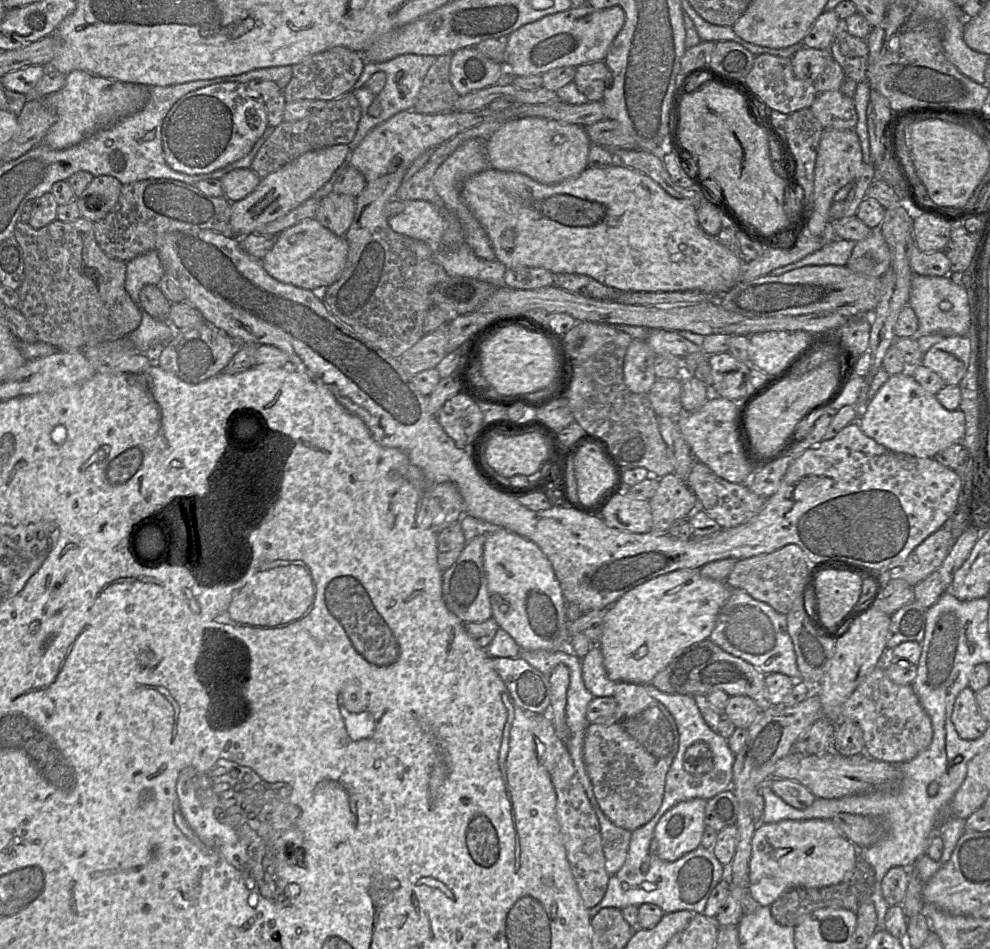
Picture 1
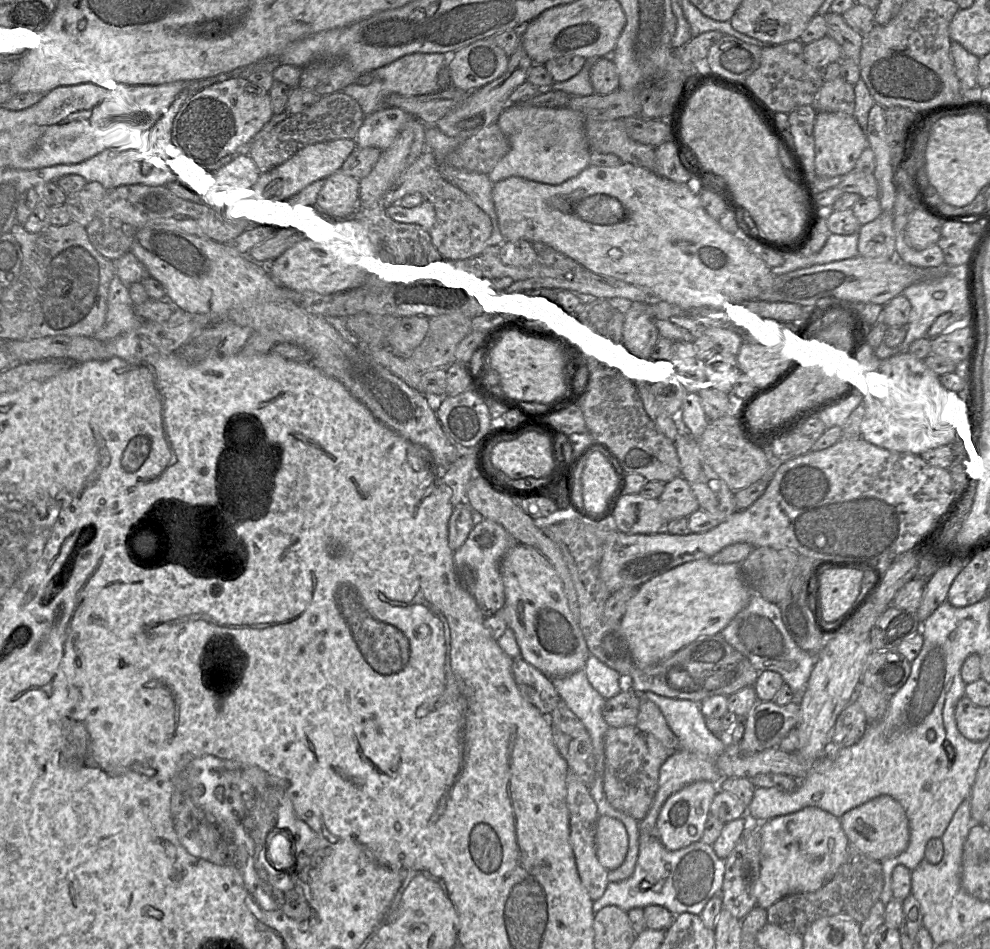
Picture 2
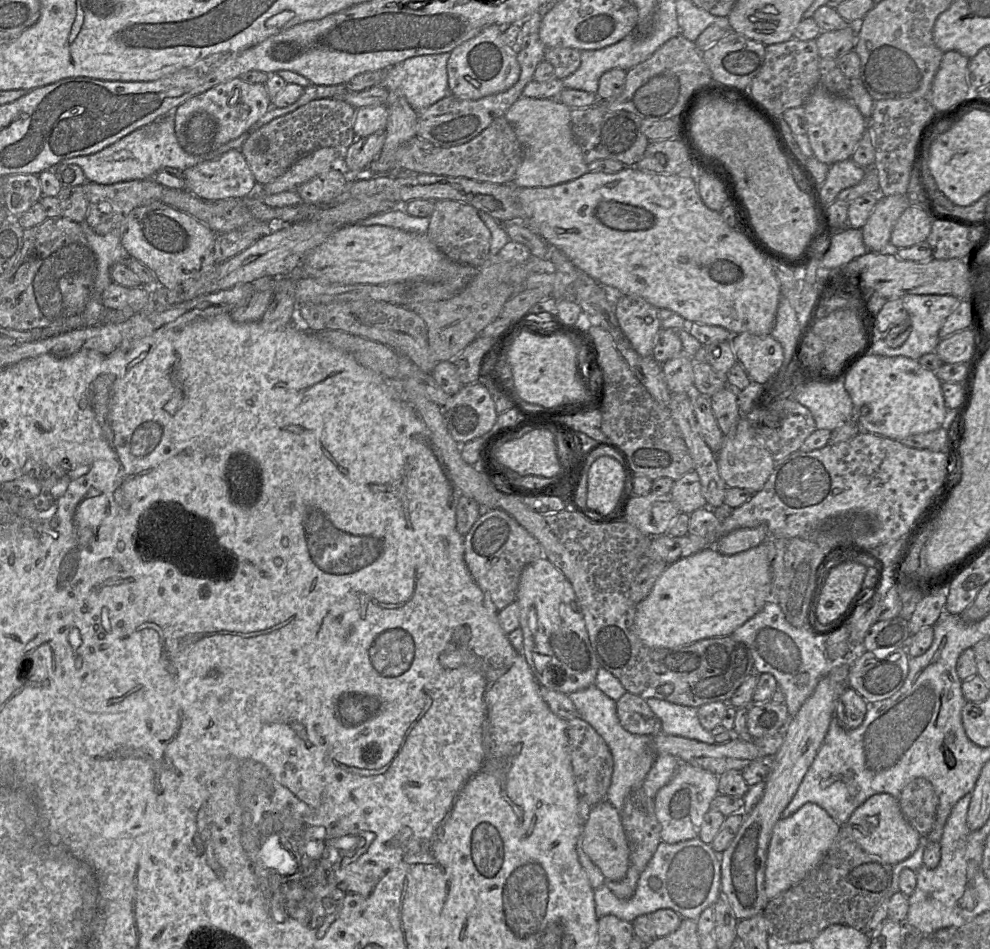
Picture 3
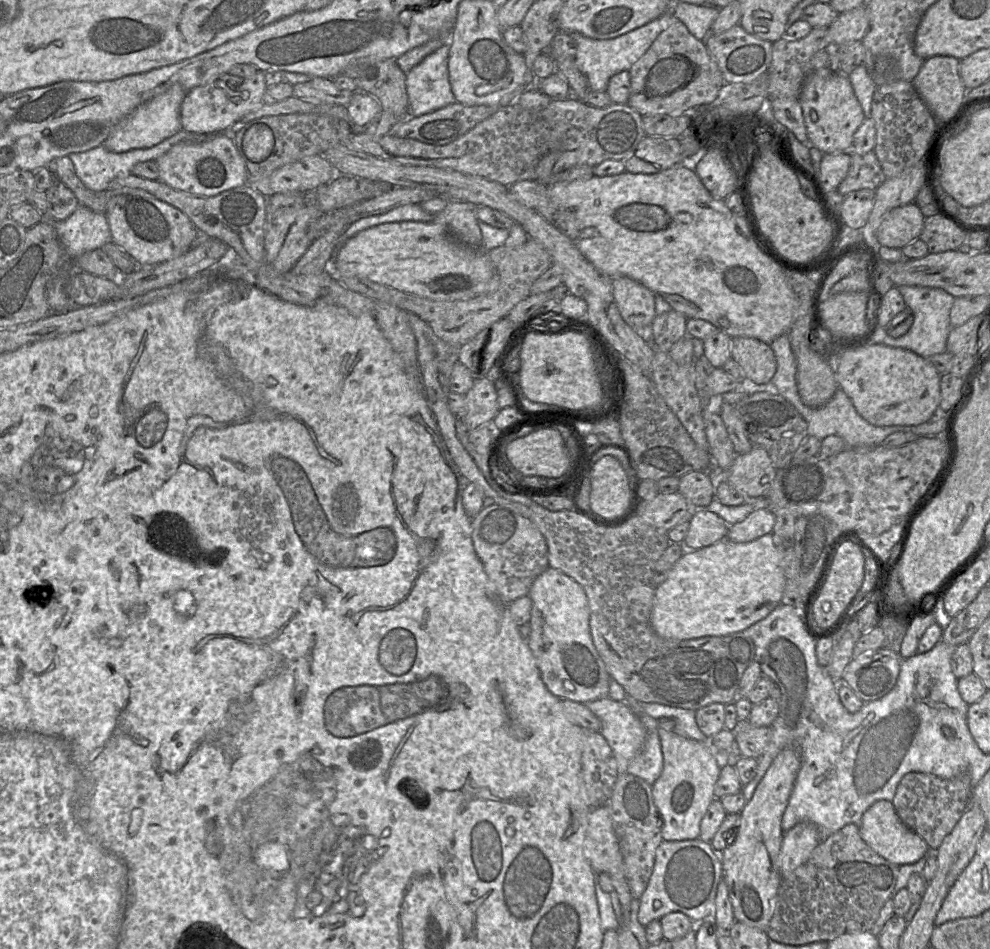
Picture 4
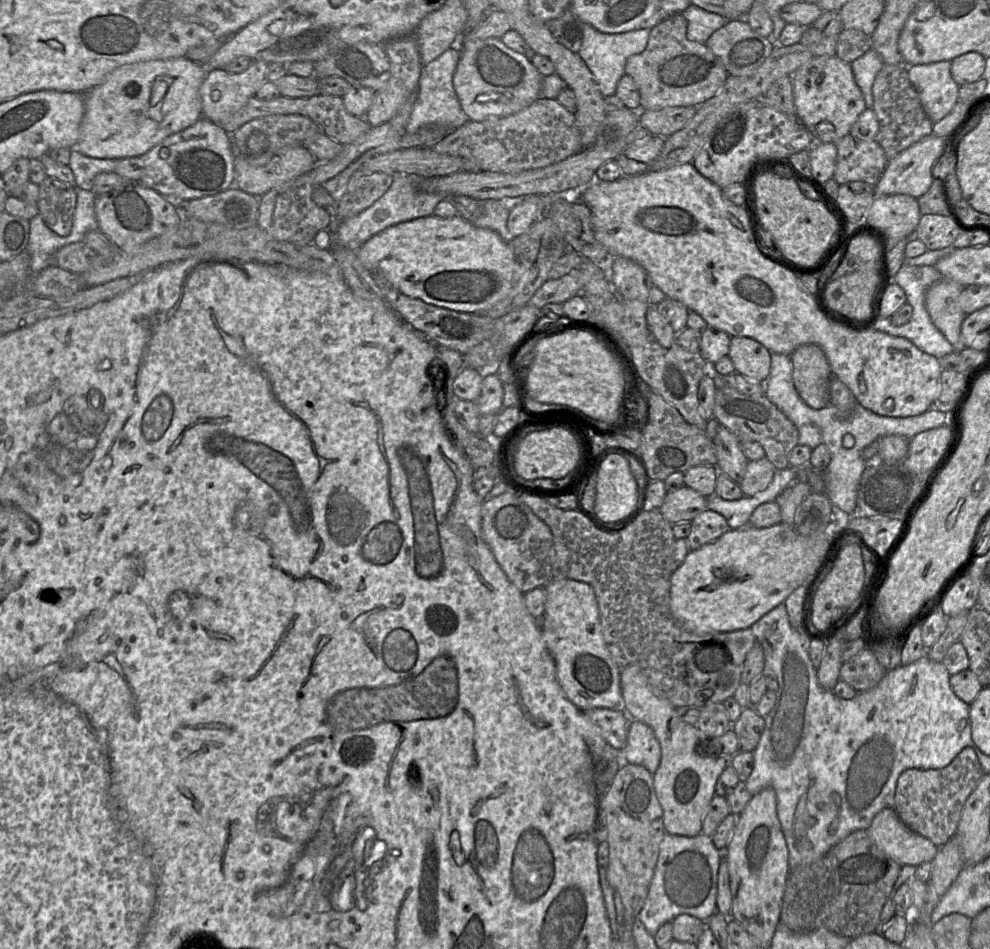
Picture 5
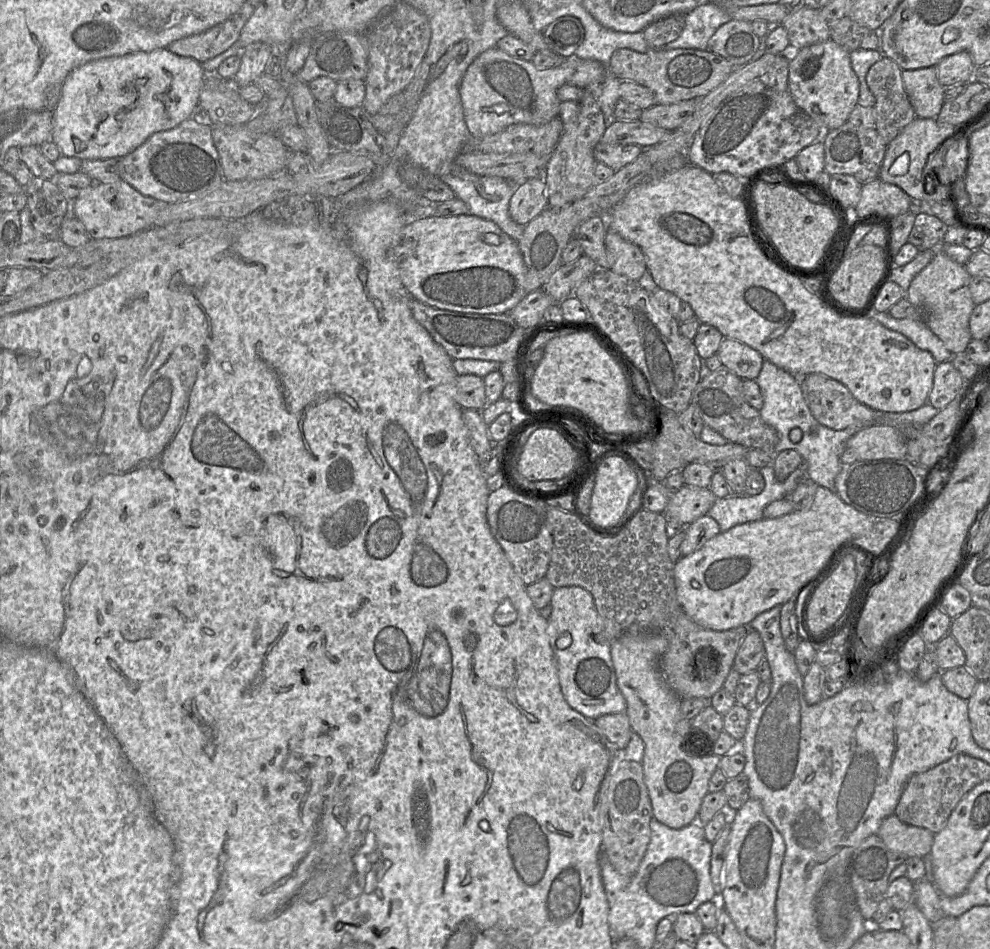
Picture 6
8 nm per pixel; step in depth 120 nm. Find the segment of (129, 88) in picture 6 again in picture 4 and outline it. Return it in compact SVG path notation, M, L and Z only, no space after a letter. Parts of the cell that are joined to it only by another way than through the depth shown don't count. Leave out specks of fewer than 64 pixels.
M179 84L170 86L123 118L114 127L102 146L109 151L122 153L134 149L151 148L175 135L182 130L180 109L186 94L187 92Z

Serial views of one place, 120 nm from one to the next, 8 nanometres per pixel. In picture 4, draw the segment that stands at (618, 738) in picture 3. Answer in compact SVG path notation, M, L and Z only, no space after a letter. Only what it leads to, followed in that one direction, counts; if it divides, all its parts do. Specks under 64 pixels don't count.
M605 697L587 702L585 705L601 722L599 733L606 739L617 761L618 775L627 773L629 763L644 745L648 730L631 707L623 701Z

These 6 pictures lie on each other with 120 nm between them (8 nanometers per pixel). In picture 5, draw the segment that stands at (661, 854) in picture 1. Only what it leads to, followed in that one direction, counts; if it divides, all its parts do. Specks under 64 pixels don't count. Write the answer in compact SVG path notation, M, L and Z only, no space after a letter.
M636 665L620 670L622 706L632 719L648 725L654 732L661 748L661 760L653 774L654 789L663 810L665 832L672 835L695 837L702 833L702 822L708 806L716 795L716 782L731 757L725 757L715 742L695 725L679 719L675 707L666 699L656 696L647 677Z

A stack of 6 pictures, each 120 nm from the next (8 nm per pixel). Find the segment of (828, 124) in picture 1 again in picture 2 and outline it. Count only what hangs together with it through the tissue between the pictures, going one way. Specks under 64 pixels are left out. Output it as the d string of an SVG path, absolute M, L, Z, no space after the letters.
M842 77L823 82L812 104L816 112L853 115L855 109L854 85Z

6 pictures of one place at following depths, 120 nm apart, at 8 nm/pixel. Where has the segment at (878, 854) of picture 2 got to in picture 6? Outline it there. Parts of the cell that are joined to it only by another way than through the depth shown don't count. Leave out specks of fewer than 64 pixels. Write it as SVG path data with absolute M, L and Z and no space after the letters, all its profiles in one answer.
M892 814L882 821L877 835L890 850L906 858L922 858L931 852L935 834L928 829L906 824Z

